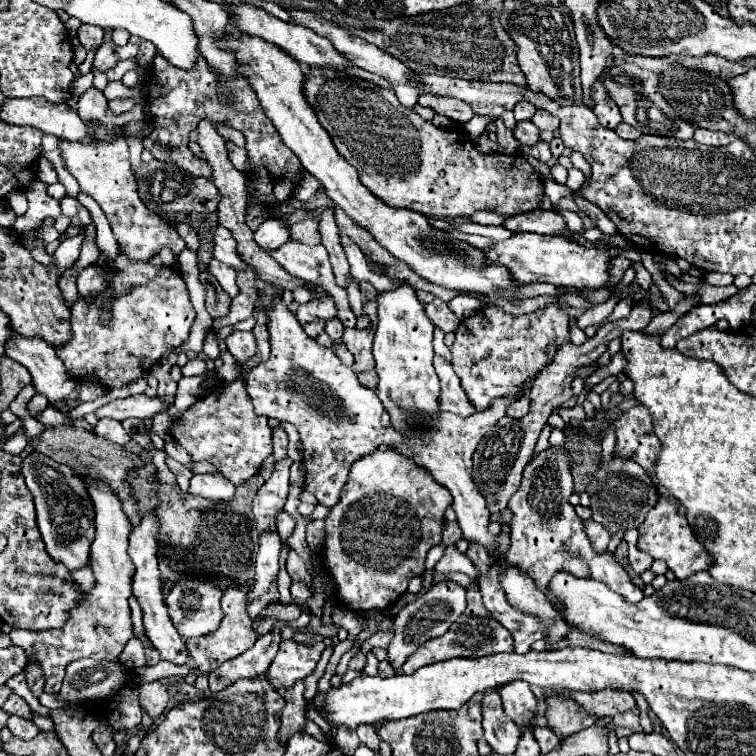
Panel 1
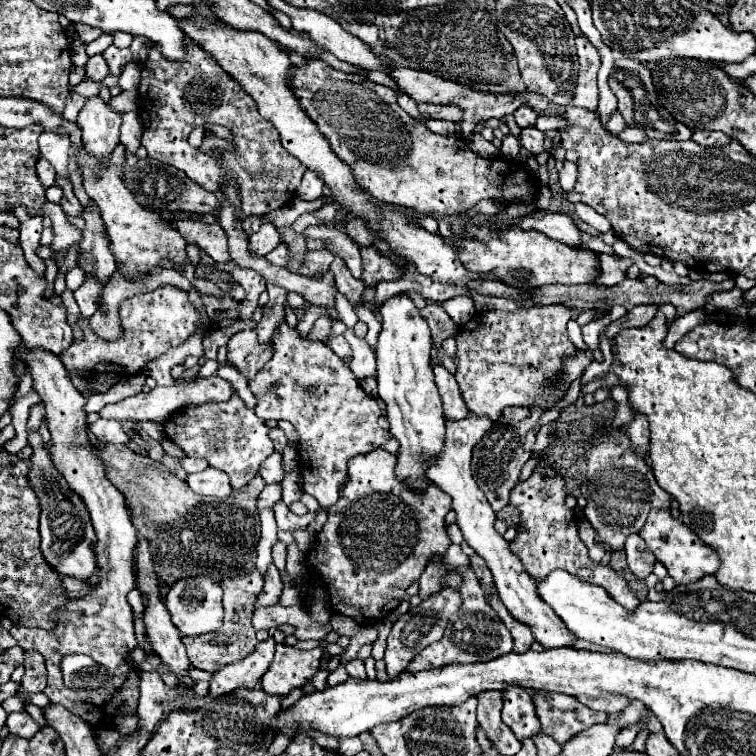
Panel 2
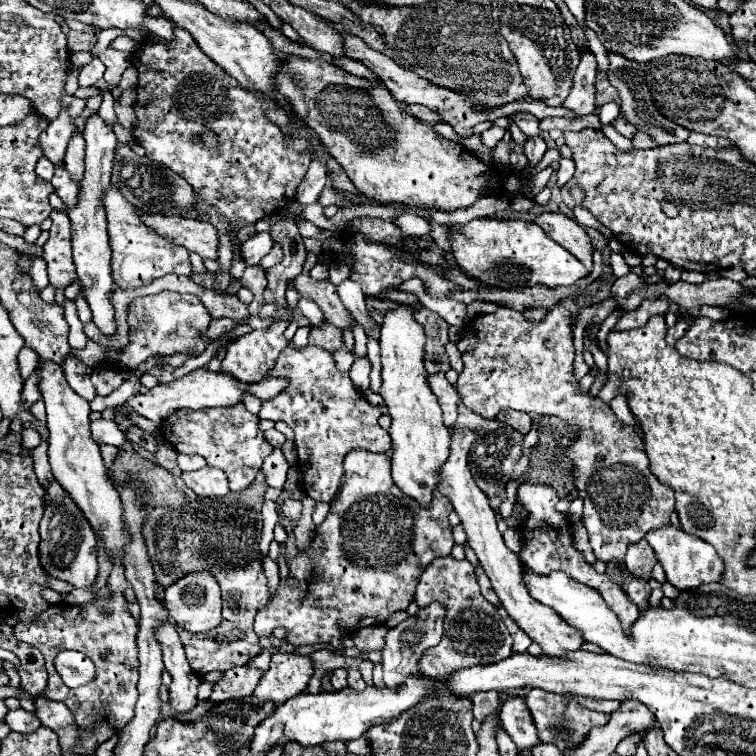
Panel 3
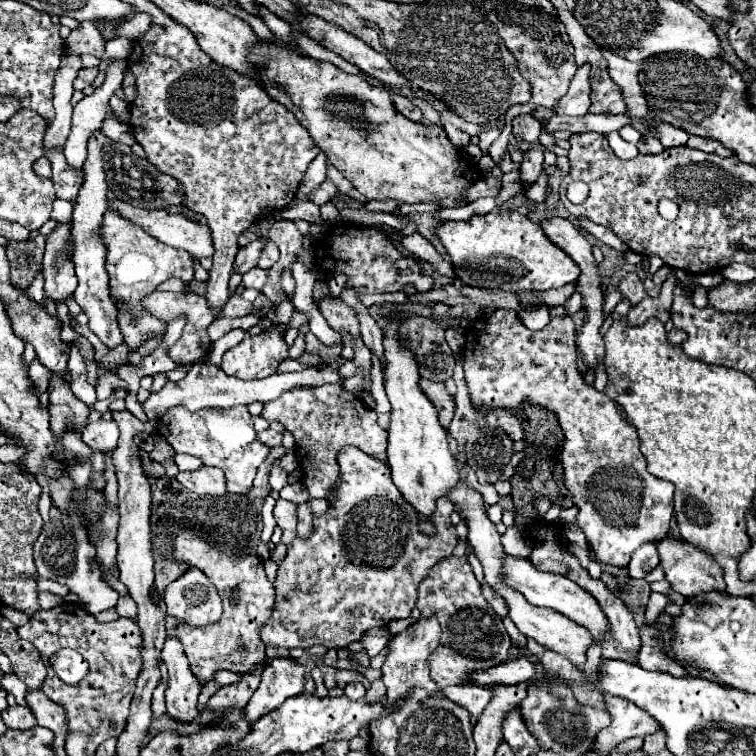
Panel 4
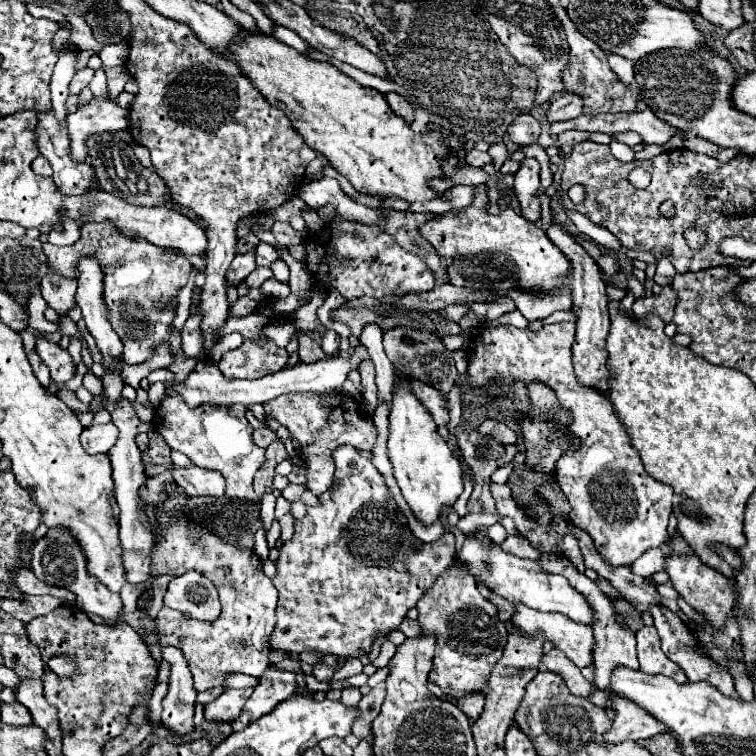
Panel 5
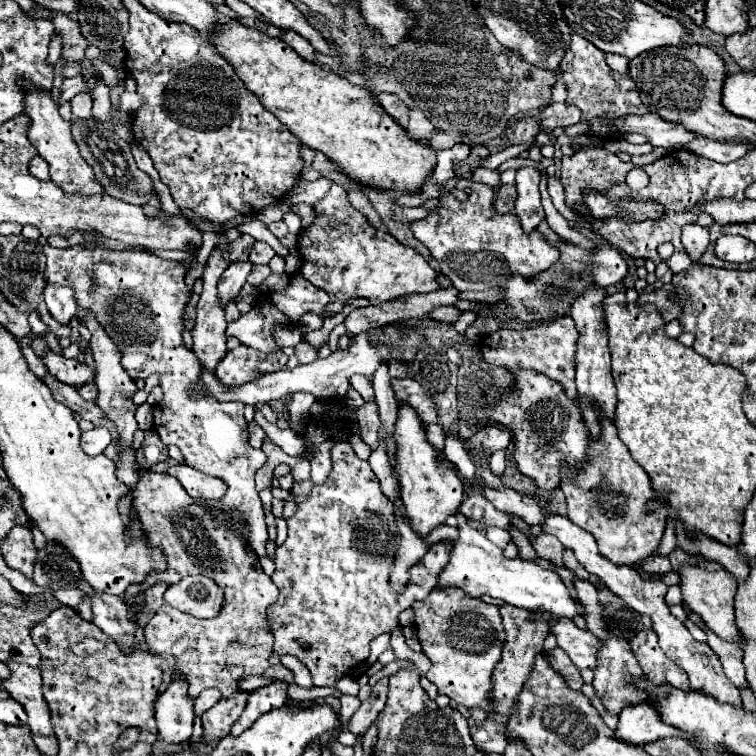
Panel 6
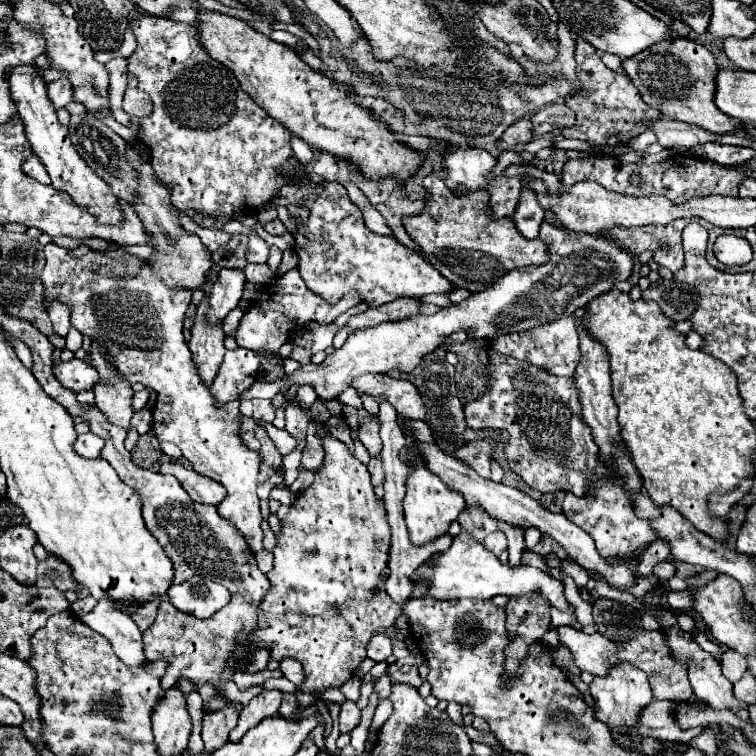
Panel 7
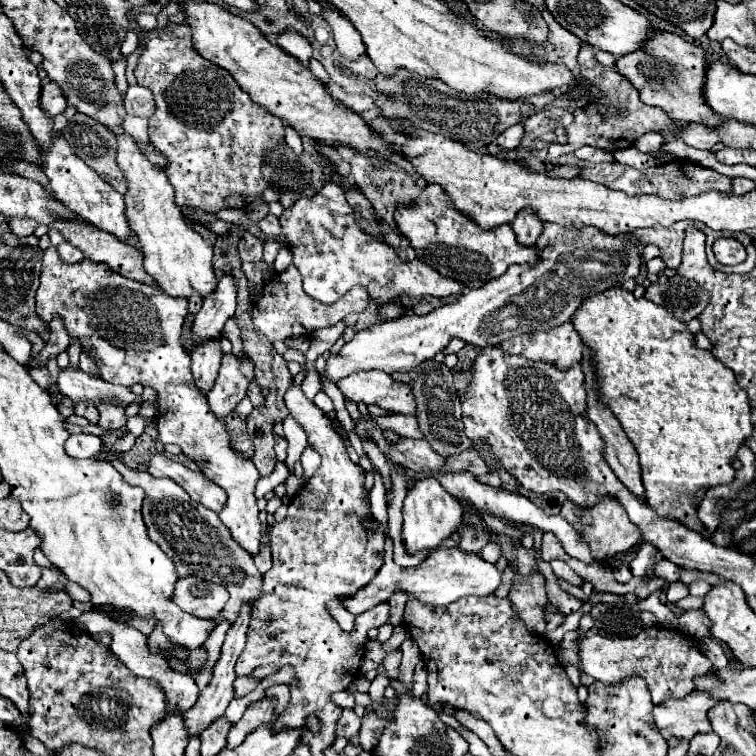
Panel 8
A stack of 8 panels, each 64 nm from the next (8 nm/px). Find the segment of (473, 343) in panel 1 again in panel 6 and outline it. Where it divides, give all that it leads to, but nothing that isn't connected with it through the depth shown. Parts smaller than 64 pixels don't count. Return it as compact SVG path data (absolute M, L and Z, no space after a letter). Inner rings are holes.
M570 316L558 318L554 322L536 326L536 328L526 328L526 330L496 330L484 338L482 346L482 358L488 364L516 370L516 368L530 368L538 370L552 380L560 382L574 402L578 402L576 396L576 384L574 384L574 358L576 358L576 340L578 340L578 330L574 326L574 320ZM602 420L602 436L600 440L592 440L588 448L586 462L582 470L578 470L576 484L564 482L560 488L566 496L568 518L590 532L596 538L600 554L614 564L634 566L648 558L660 544L664 526L666 526L666 506L658 512L646 512L646 504L658 500L666 504L666 500L656 498L648 474L632 460L628 448L618 438L618 430L614 422Z

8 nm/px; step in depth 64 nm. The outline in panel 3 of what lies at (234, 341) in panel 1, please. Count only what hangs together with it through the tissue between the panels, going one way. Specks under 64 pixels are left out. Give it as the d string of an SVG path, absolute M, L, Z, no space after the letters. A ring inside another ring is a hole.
M274 322L266 330L254 330L228 344L226 356L222 360L222 370L240 382L260 382L274 368L280 352L288 346L284 338L288 324L289 322Z

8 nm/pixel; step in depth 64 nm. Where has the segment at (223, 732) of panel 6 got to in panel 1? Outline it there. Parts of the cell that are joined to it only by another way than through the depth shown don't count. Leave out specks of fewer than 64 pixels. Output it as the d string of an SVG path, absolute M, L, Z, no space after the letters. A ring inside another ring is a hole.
M272 630L264 636L260 636L248 652L224 662L220 668L216 668L208 676L210 690L216 694L224 688L228 688L230 684L234 684L238 678L264 676L268 670L268 664L274 660L274 656L278 652L278 646L280 646L280 632L278 630Z

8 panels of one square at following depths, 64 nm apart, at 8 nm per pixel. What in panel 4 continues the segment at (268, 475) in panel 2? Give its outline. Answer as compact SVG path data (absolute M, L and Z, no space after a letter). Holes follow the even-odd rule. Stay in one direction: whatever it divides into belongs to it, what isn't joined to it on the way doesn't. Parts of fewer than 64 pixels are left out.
M277 460L270 467L270 486L274 490L282 490L288 484L288 473L280 467L280 461Z

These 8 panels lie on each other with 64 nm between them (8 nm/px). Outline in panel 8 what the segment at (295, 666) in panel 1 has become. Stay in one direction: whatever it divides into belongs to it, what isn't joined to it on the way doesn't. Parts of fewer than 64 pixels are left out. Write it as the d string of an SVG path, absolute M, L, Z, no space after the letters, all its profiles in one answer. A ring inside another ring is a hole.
M264 698L260 702L250 704L248 710L244 712L244 716L236 724L232 724L232 728L228 732L226 748L240 746L250 732L254 732L258 726L264 726L270 722L274 722L274 702L272 700Z

